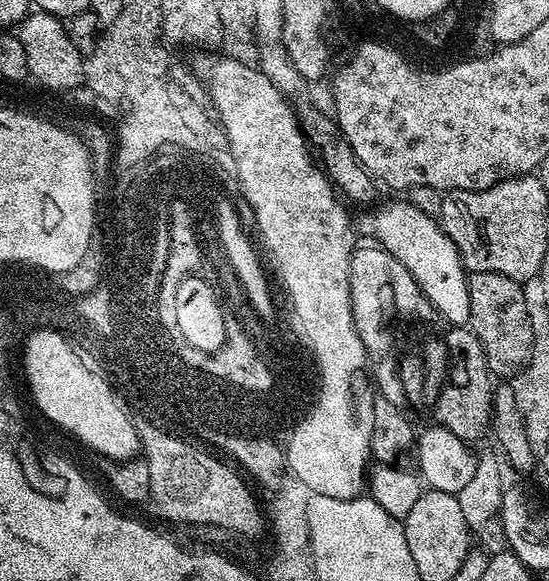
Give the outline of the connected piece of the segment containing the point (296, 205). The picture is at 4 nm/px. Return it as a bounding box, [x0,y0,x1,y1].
[193,51,374,499]

